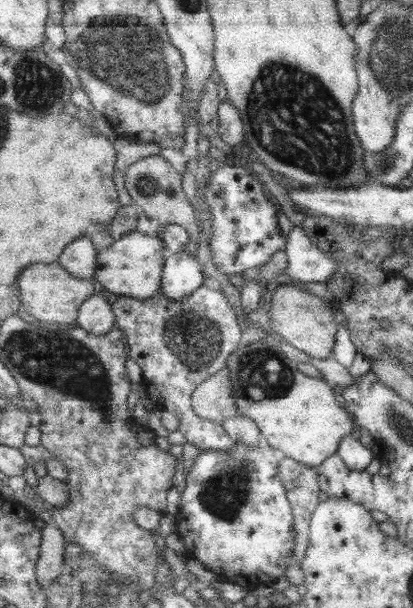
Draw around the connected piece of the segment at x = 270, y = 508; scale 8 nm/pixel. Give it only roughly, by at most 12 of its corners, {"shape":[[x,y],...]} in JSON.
{"shape":[[200,450],[177,513],[191,559],[249,589],[293,563],[279,459]]}

